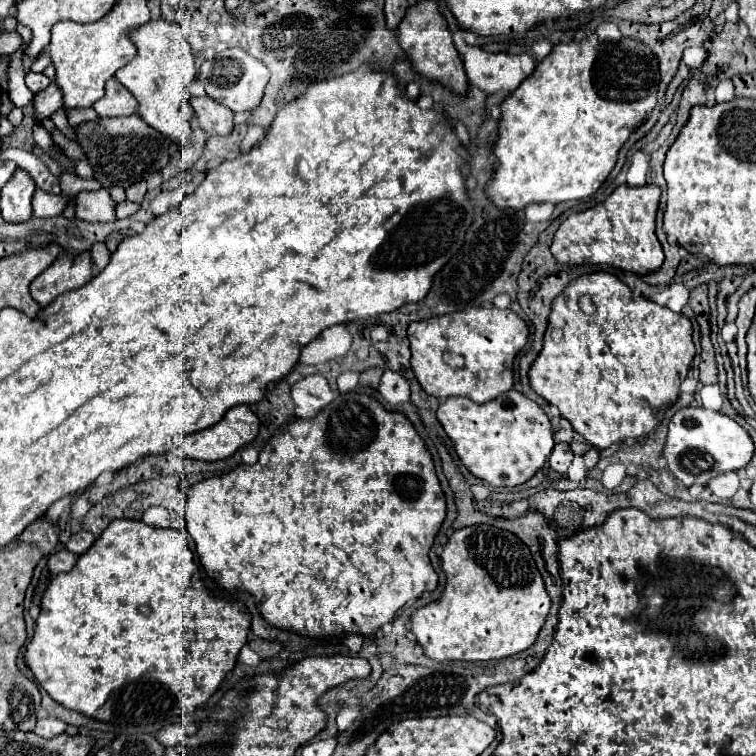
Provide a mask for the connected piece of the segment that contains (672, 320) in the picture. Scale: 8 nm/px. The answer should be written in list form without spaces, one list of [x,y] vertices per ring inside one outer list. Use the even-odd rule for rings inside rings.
[[[597,271],[575,277],[569,287],[553,299],[549,323],[543,335],[543,349],[531,363],[529,383],[543,399],[557,405],[573,429],[593,447],[607,449],[617,441],[639,441],[659,425],[661,415],[679,395],[679,385],[687,377],[693,355],[695,345],[691,341],[691,321],[685,315],[673,313],[641,295],[633,295],[617,275]],[[581,295],[591,295],[595,305],[593,315],[585,315],[579,309]]]

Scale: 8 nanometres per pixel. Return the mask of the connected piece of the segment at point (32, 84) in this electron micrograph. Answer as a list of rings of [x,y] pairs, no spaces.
[[[29,71],[27,75],[25,75],[25,85],[33,91],[33,93],[39,93],[41,89],[45,89],[45,85],[49,85],[49,77],[47,75],[43,75],[43,73],[33,73],[33,71]]]

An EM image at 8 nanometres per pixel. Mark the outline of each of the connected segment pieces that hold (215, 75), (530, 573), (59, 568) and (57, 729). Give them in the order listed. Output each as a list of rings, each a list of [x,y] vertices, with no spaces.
[[[227,49],[227,51],[219,53],[215,59],[205,61],[201,65],[199,81],[203,83],[209,97],[213,97],[217,103],[229,107],[231,111],[235,111],[235,113],[253,111],[263,99],[263,91],[269,81],[269,69],[259,59],[245,53],[243,49]]]
[[[493,525],[457,529],[443,547],[441,569],[447,575],[443,595],[437,601],[419,607],[411,615],[411,631],[415,631],[427,657],[435,661],[489,661],[515,655],[535,643],[551,609],[551,597],[535,567],[529,547],[517,535]]]
[[[61,549],[61,551],[53,553],[53,555],[49,557],[49,561],[47,561],[49,571],[55,573],[55,575],[73,569],[73,563],[77,563],[77,555],[71,553],[71,551],[67,551],[67,549]]]
[[[47,717],[47,719],[39,719],[37,721],[37,727],[35,727],[35,735],[39,737],[45,737],[45,739],[53,739],[53,737],[59,737],[63,731],[65,731],[65,723],[61,719],[53,719],[53,717]]]

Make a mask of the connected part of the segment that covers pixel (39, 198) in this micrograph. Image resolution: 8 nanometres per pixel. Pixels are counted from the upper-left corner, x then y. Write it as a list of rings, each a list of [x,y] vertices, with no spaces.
[[[35,189],[33,199],[31,199],[33,217],[57,217],[71,201],[73,199],[67,199],[63,195],[53,195],[43,189]]]

